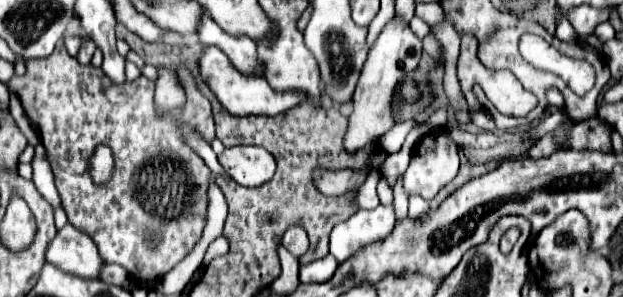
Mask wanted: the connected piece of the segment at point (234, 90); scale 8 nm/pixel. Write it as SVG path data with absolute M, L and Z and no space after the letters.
M207 46L199 58L199 72L203 76L203 80L207 82L209 90L219 98L221 106L225 106L225 110L233 116L277 116L279 112L289 110L291 106L305 102L305 96L299 92L275 92L271 90L271 86L265 82L265 78L257 78L257 76L245 76L241 72L237 72L231 62L227 60L227 56L215 48L215 46Z

